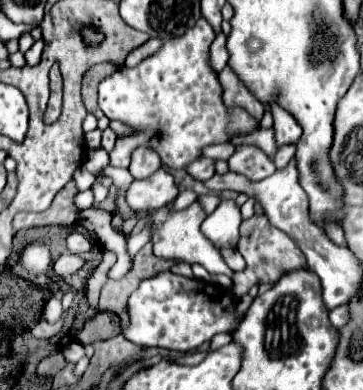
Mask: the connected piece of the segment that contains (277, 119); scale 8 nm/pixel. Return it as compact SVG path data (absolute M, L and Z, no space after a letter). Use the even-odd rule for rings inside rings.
M270 103L270 111L274 115L274 133L276 133L276 145L282 147L286 143L296 143L302 135L302 127L298 121L278 103Z

